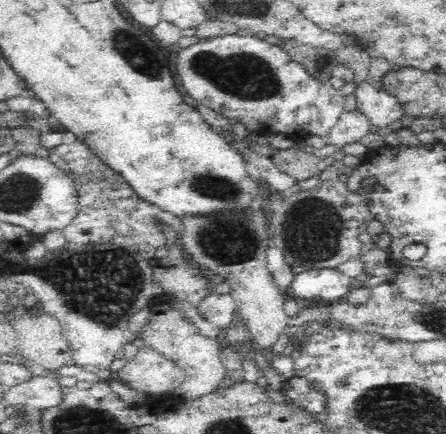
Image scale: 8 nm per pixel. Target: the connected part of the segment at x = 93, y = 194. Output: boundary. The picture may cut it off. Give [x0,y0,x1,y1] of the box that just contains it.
[47,140,160,249]

